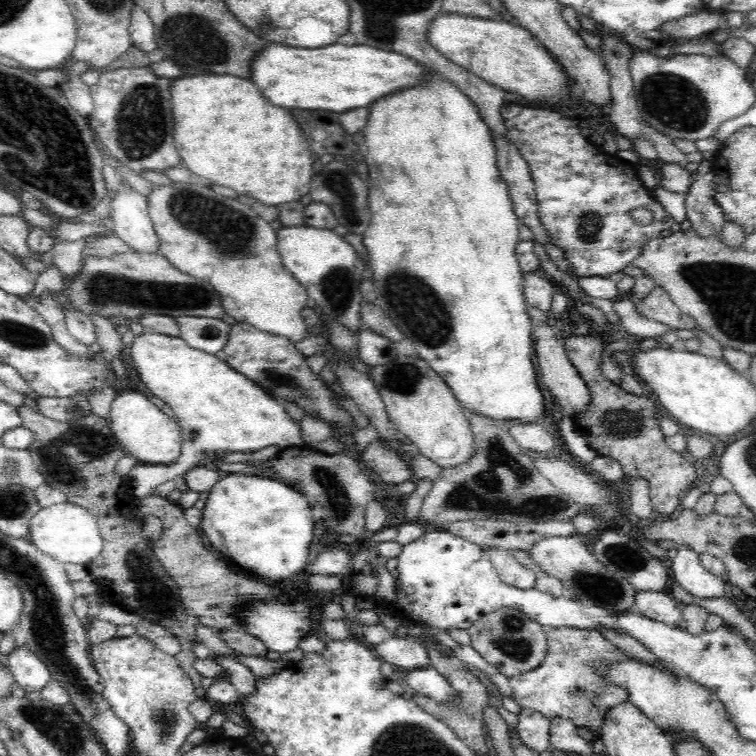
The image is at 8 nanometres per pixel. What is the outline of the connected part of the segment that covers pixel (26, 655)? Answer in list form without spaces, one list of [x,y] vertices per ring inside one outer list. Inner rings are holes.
[[[17,644],[8,654],[7,667],[26,692],[42,690],[51,679],[44,662],[25,644]]]

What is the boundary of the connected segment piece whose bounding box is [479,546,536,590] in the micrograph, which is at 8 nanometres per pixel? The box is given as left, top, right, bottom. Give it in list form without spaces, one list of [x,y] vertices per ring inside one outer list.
[[[479,546],[479,548],[492,563],[504,584],[522,590],[535,588],[536,575],[534,575],[534,571],[519,563],[509,549],[484,546]]]

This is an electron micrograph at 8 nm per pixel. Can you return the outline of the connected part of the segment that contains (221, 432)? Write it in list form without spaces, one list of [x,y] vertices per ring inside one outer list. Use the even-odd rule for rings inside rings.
[[[151,330],[136,334],[129,347],[142,382],[156,398],[164,400],[180,420],[182,445],[181,454],[172,464],[138,462],[130,470],[132,497],[142,500],[150,496],[159,484],[200,467],[202,462],[210,460],[206,452],[218,458],[218,454],[257,452],[268,446],[278,446],[280,450],[302,446],[300,424],[286,414],[286,408],[278,402],[276,395],[238,373],[219,355],[188,346],[180,336],[170,337]]]

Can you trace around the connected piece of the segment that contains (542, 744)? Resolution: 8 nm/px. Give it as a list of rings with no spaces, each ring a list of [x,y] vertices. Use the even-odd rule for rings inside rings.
[[[522,708],[518,715],[517,732],[524,745],[528,745],[538,754],[550,750],[551,720],[536,710]]]

